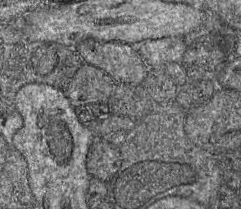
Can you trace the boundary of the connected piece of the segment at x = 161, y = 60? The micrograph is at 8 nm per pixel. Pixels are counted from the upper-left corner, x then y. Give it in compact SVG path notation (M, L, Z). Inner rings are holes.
M184 37L149 39L136 46L149 68L163 68L170 62L181 63L187 49Z

